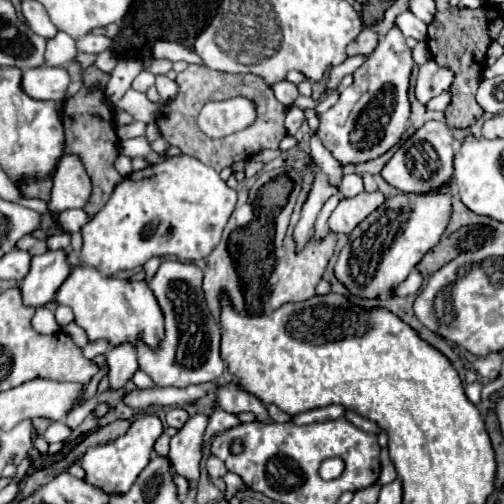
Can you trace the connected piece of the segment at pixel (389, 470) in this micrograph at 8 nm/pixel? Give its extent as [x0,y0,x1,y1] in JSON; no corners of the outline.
[378,450,396,486]

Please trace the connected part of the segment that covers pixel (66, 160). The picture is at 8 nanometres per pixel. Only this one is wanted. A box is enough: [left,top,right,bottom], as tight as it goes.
[48,154,92,212]

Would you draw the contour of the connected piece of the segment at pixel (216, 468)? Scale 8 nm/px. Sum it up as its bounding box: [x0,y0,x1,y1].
[206,456,226,478]

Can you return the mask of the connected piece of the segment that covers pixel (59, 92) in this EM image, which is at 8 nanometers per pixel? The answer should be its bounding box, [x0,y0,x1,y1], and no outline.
[22,68,70,100]

